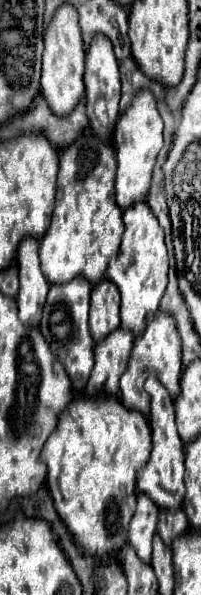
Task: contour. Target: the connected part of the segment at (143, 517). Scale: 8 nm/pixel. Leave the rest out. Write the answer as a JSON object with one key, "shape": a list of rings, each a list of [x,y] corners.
{"shape":[[[138,492],[138,506],[136,514],[130,522],[130,546],[136,550],[136,554],[142,558],[142,562],[150,564],[152,560],[152,538],[156,534],[158,524],[158,506],[150,502],[144,494]]]}

